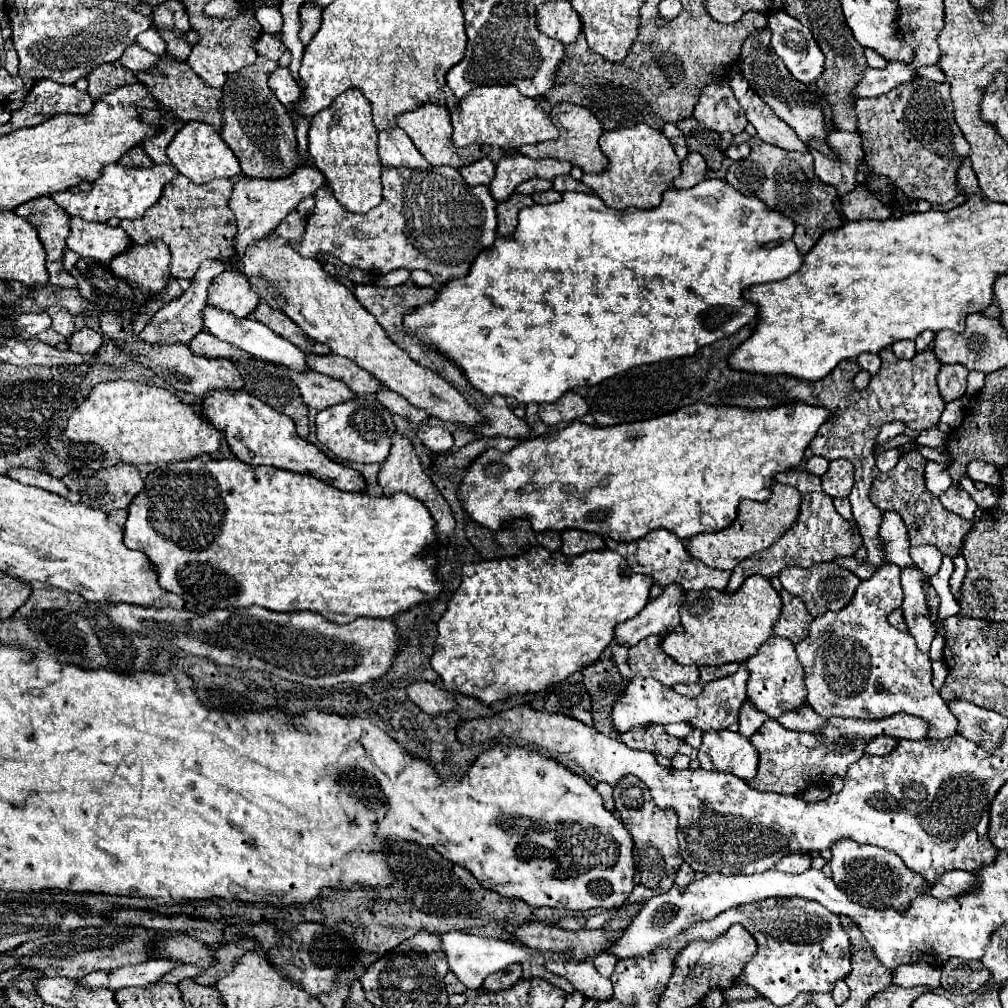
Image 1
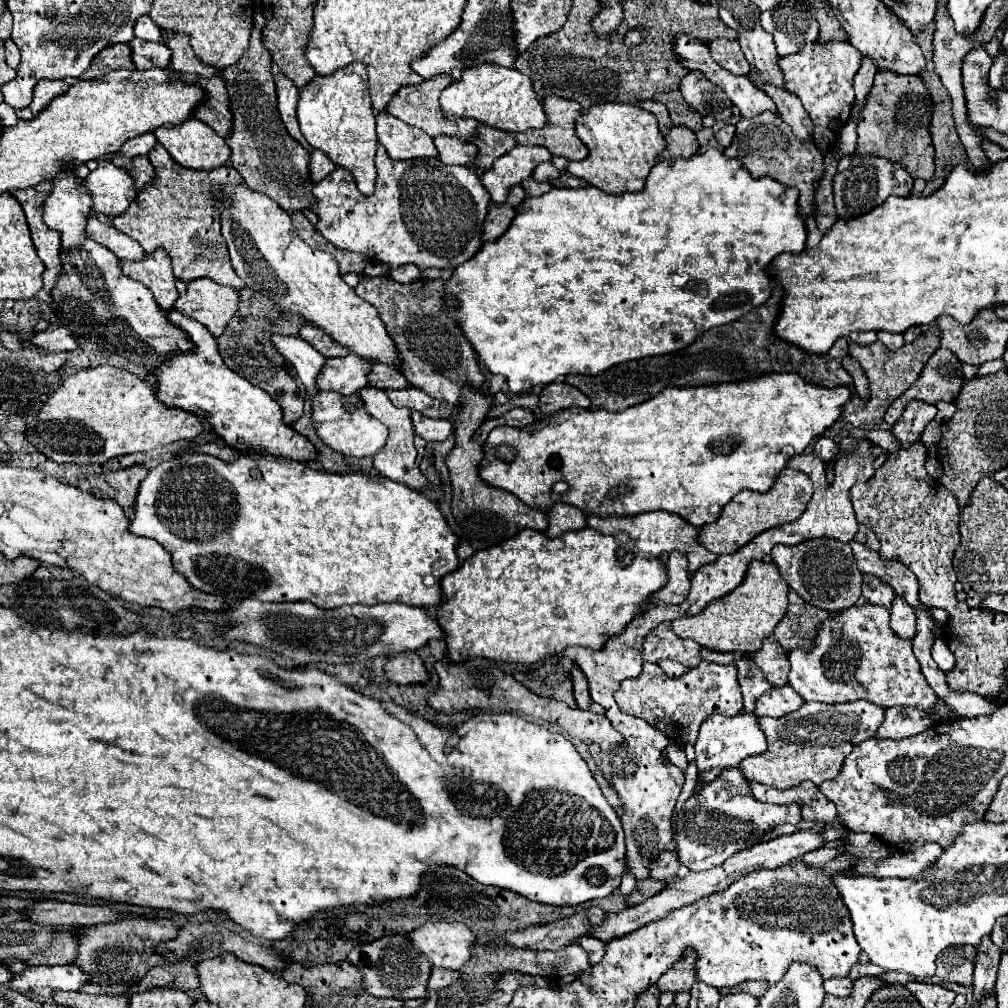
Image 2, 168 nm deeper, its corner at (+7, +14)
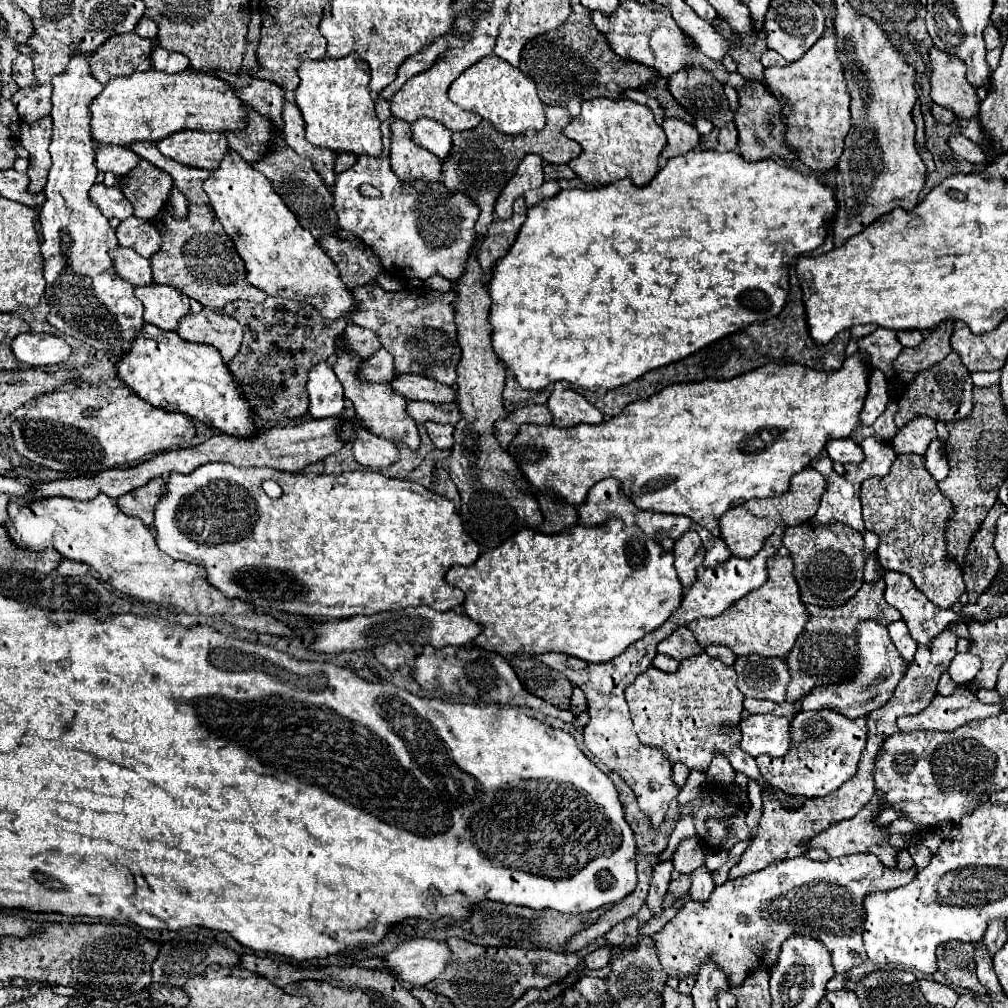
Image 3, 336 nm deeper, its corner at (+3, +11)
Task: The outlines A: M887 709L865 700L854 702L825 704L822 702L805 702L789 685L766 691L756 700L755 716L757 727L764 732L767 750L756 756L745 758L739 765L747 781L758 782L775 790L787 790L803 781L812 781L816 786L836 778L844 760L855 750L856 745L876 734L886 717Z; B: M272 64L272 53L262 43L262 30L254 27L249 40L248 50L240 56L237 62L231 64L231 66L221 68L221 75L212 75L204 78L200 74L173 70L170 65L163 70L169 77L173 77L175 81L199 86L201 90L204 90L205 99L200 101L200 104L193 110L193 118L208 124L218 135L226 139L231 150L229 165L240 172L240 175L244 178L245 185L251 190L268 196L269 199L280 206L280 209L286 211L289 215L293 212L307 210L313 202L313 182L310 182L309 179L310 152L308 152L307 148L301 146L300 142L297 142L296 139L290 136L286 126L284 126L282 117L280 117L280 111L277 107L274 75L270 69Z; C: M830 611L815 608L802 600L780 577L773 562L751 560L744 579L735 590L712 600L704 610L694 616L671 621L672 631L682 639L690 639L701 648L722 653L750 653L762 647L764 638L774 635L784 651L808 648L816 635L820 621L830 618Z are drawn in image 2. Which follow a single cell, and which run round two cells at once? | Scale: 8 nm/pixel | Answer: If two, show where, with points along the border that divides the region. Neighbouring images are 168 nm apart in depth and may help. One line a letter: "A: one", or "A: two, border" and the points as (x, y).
A: two, border (805, 703), (780, 717), (757, 716)
B: two, border (221, 75), (228, 96), (228, 109), (232, 118), (226, 138)
C: two, border (789, 589), (784, 614), (773, 628), (773, 634)

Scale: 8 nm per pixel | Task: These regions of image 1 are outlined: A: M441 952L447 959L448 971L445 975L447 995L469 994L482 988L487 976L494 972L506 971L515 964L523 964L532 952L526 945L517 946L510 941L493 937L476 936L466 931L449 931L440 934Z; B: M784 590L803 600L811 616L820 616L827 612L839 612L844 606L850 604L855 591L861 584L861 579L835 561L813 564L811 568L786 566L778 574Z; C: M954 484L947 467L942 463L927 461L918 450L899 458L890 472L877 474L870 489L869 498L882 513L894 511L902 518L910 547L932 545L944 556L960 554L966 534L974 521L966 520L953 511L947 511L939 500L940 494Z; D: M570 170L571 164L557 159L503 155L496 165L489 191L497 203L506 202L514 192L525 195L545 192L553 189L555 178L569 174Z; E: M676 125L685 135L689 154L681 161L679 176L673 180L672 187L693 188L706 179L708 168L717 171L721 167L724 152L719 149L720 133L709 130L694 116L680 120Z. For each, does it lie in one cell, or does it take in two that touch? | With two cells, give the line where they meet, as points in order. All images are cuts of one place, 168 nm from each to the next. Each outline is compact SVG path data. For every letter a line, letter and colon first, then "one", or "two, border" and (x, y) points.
A: two, border (448, 971), (460, 981), (469, 992)
B: one
C: two, border (927, 461), (923, 473), (925, 485), (937, 497)
D: two, border (552, 181), (544, 177), (533, 177), (523, 181), (514, 191)
E: two, border (689, 151), (697, 152), (708, 167)

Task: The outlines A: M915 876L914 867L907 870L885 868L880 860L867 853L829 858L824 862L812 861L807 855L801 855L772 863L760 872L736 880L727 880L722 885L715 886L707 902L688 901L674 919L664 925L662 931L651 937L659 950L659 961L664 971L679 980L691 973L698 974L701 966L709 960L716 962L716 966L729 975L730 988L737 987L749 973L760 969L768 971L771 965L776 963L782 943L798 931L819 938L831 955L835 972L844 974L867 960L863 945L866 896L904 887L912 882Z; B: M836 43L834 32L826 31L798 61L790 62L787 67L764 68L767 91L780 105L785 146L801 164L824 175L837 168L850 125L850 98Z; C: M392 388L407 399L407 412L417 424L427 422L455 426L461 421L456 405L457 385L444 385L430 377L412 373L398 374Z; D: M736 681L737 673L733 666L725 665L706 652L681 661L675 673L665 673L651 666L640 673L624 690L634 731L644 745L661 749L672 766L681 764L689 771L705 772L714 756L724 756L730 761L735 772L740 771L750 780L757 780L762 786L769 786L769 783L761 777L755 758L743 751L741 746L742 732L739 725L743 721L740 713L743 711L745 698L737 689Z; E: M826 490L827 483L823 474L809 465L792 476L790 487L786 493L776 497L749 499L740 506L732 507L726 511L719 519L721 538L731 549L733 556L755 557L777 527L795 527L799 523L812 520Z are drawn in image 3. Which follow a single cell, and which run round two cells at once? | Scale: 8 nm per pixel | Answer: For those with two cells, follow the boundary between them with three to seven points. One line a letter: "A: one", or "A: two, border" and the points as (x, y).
A: one
B: one
C: two, border (407, 400), (431, 402), (454, 402)
D: one
E: one

